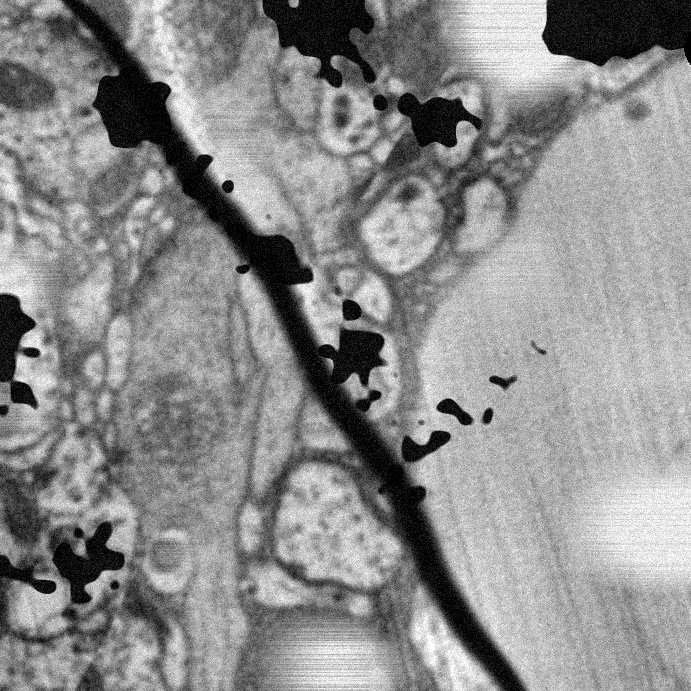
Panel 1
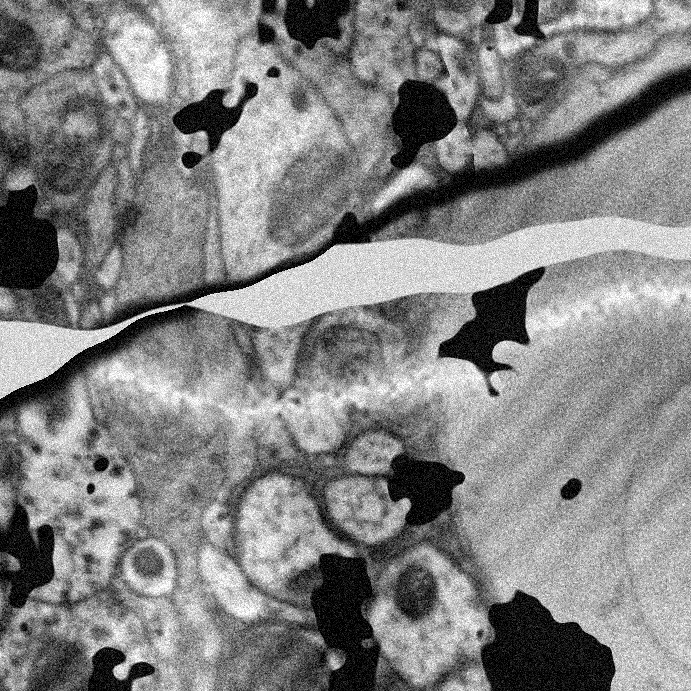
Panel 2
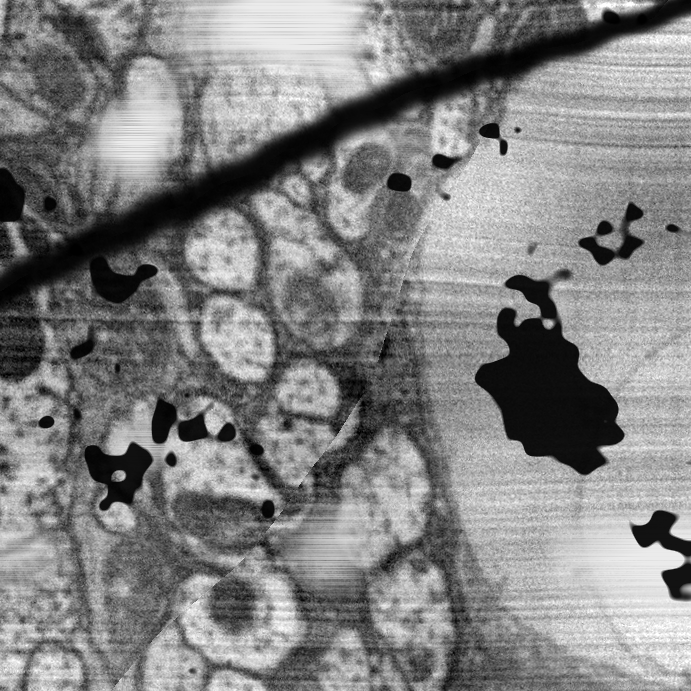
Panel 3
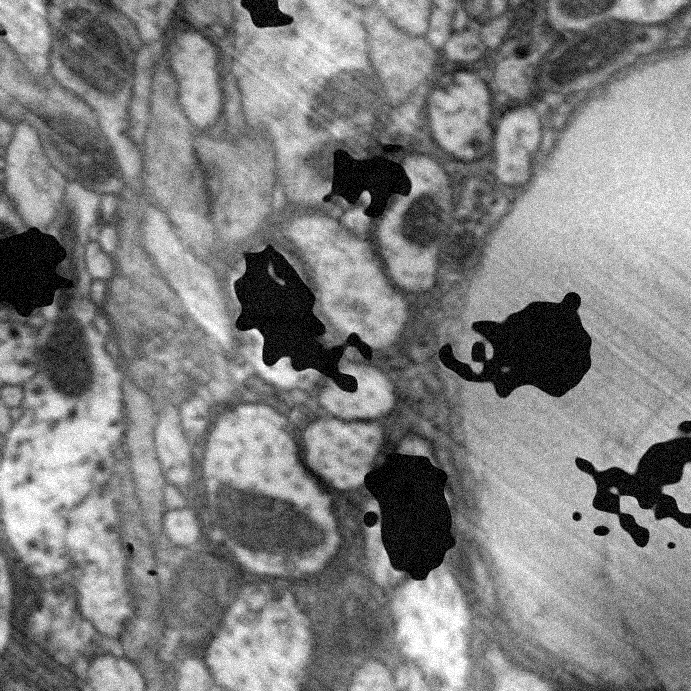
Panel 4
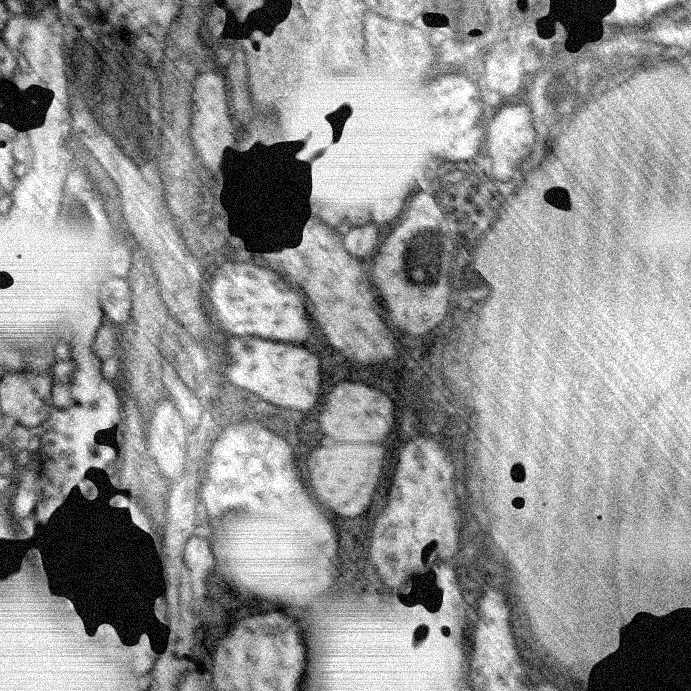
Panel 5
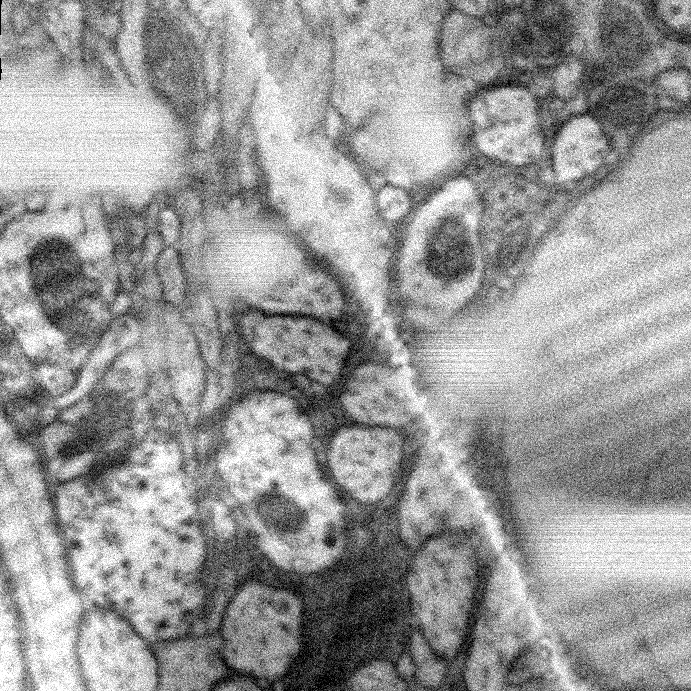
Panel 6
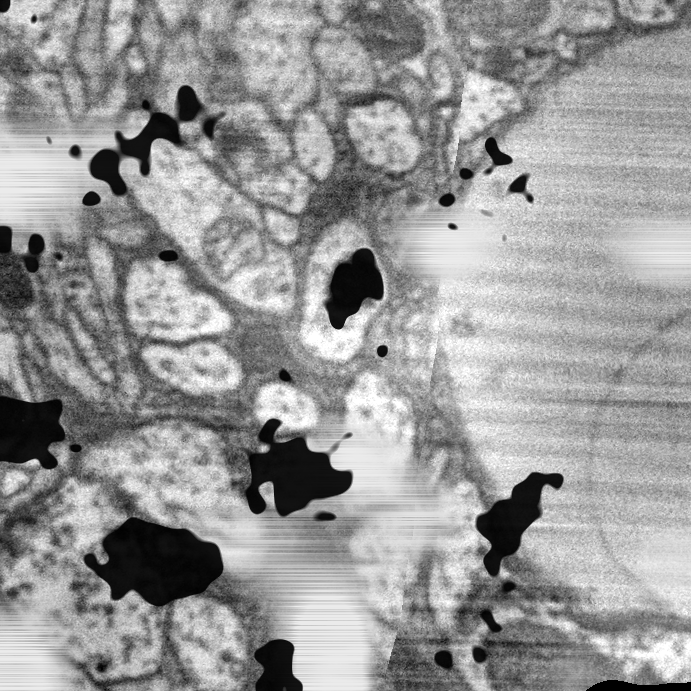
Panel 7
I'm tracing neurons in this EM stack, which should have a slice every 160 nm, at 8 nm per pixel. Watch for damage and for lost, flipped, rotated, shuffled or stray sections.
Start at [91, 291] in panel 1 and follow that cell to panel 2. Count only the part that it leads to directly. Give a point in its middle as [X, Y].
[100, 215]

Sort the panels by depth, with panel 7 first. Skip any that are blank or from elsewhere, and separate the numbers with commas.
7, 6, 5, 4, 3, 2, 1

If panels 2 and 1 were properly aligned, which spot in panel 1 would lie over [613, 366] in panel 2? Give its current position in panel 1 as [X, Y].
[610, 410]

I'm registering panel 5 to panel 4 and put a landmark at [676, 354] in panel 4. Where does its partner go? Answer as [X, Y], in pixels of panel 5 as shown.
[665, 358]

